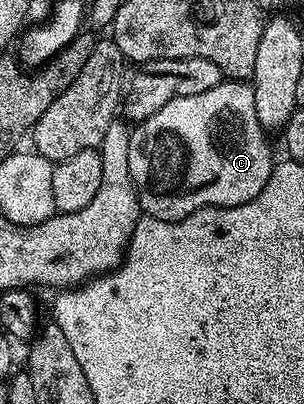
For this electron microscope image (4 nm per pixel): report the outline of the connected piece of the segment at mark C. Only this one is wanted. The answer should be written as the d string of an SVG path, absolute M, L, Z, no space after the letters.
M225 80L218 84L218 88L210 88L210 92L198 92L198 96L182 96L170 100L170 104L158 108L158 112L154 112L154 116L139 123L130 136L130 176L136 185L136 196L140 199L141 211L149 218L180 222L194 211L202 209L203 206L237 206L254 200L254 196L258 196L258 192L262 192L262 188L266 188L272 175L274 157L272 158L272 146L268 143L267 137L269 138L269 135L258 120L258 112L254 108L254 92L247 81Z

